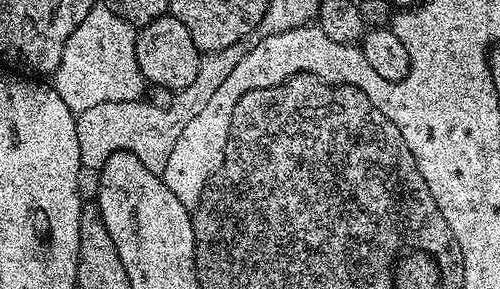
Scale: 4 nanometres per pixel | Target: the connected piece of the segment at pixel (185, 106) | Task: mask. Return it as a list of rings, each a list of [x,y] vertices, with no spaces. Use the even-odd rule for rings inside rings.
[[[240,40],[218,52],[204,53],[199,74],[195,74],[195,82],[180,89],[169,108],[160,108],[152,102],[139,99],[131,102],[102,102],[100,106],[91,106],[91,110],[76,113],[82,169],[100,170],[111,154],[130,152],[139,158],[139,162],[143,162],[143,166],[147,166],[147,170],[164,173],[167,157],[171,155],[175,142],[179,142],[179,134],[183,134],[187,122],[191,122],[195,114],[203,111],[203,106],[207,106],[208,100],[215,95],[215,90],[219,90],[219,85],[227,79],[227,74],[235,70],[235,65],[249,50],[250,45],[245,40]]]

